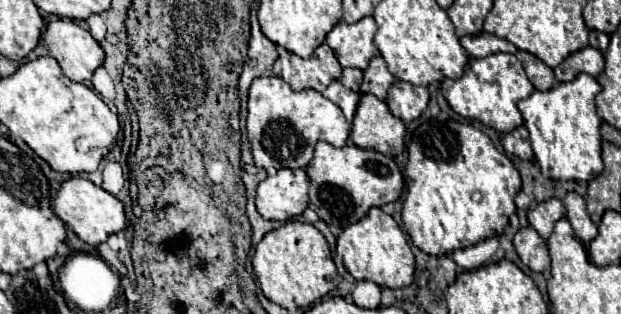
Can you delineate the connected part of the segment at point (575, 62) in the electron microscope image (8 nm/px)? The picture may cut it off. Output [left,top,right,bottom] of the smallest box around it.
[553,46,605,82]

